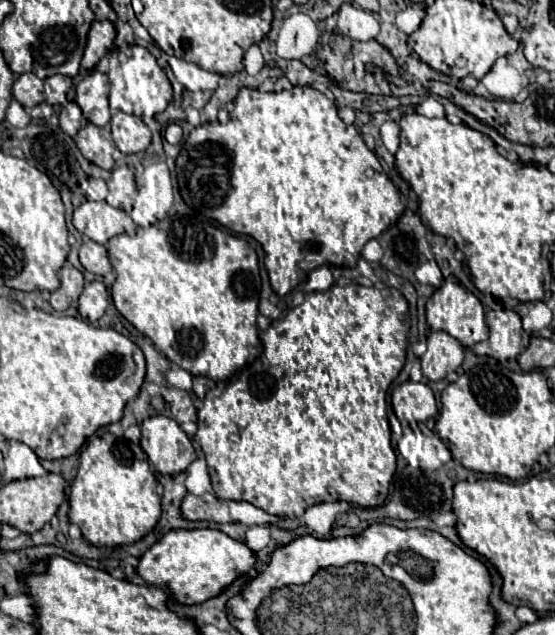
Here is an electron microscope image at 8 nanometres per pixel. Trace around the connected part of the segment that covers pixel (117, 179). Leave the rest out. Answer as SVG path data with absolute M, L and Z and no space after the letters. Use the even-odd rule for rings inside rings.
M129 165L117 167L111 171L111 177L107 181L109 187L109 195L107 195L107 203L113 207L119 207L123 211L129 211L137 193L135 187L135 169Z

